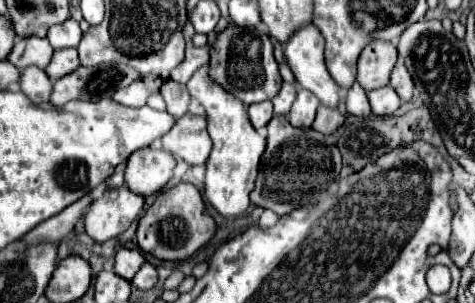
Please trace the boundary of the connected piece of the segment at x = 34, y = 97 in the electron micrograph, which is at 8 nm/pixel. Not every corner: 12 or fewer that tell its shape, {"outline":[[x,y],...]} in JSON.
{"outline":[[39,67],[21,73],[21,91],[35,103],[47,103],[53,81]]}

